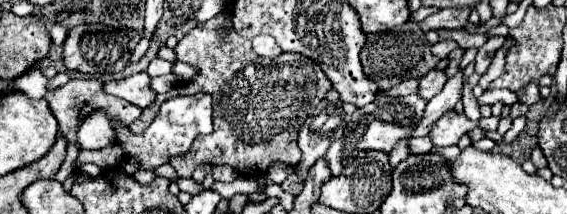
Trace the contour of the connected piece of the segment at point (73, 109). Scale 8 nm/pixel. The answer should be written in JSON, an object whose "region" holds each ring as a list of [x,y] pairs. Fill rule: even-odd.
{"region":[[[75,78],[75,80],[69,80],[65,86],[59,86],[57,90],[47,92],[45,100],[49,102],[51,112],[55,114],[57,122],[59,122],[61,134],[69,136],[69,138],[67,138],[69,142],[73,142],[75,132],[77,132],[79,124],[83,122],[83,118],[85,118],[89,112],[93,112],[93,110],[103,108],[109,118],[119,118],[119,120],[121,120],[123,124],[127,124],[127,126],[141,114],[141,110],[135,108],[133,104],[127,104],[125,100],[107,94],[107,92],[103,90],[103,86],[101,86],[101,80],[97,80],[97,78]]]}

